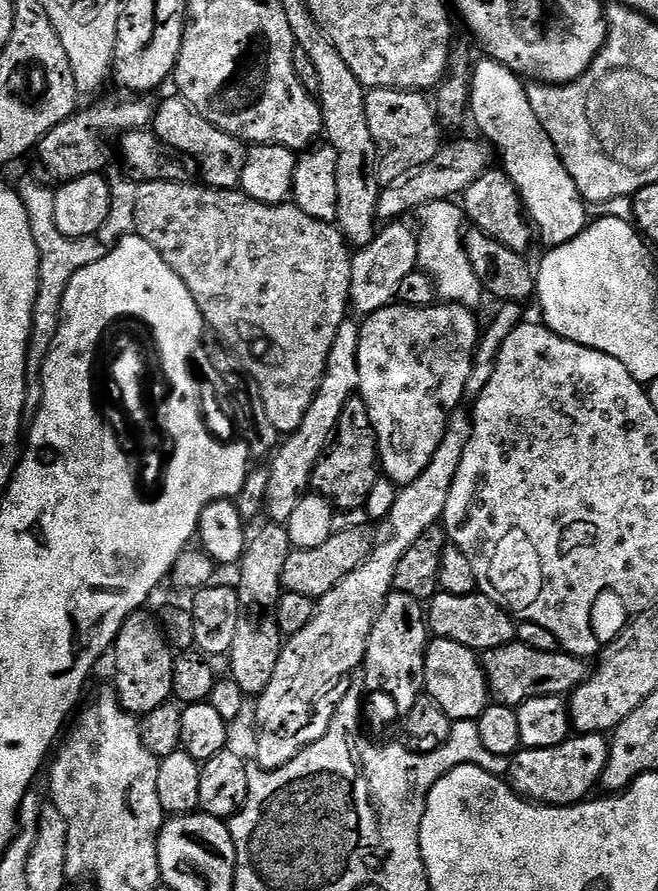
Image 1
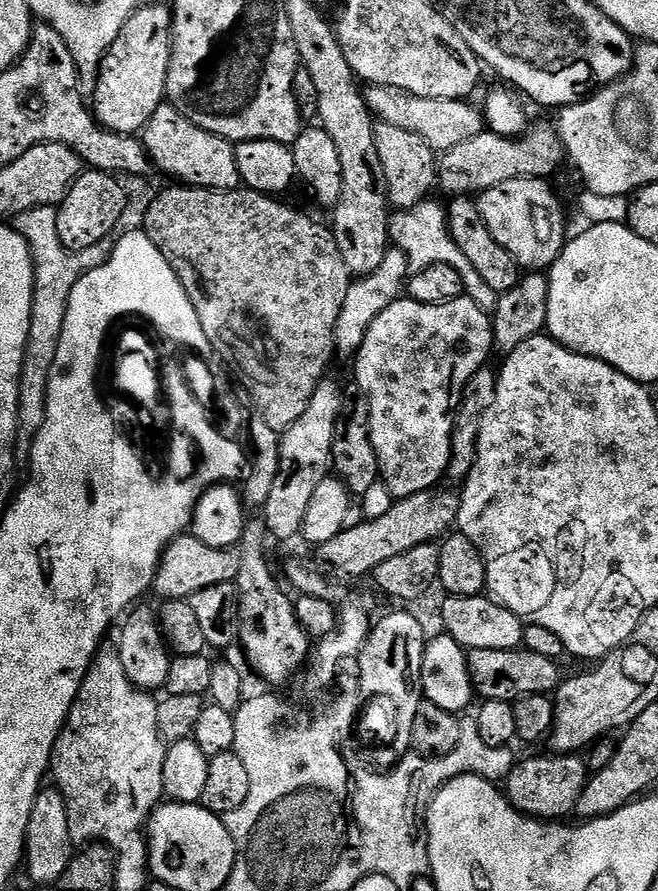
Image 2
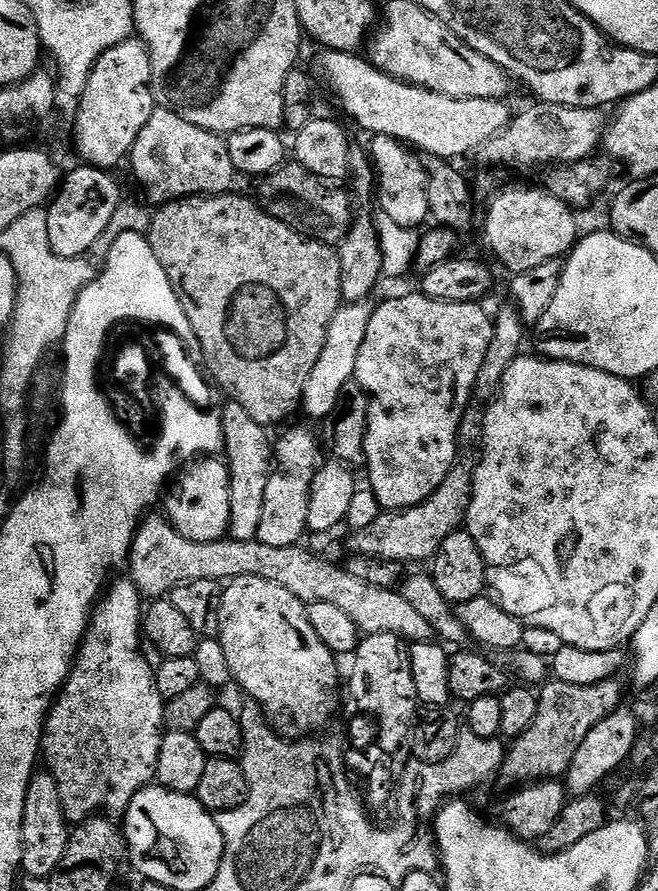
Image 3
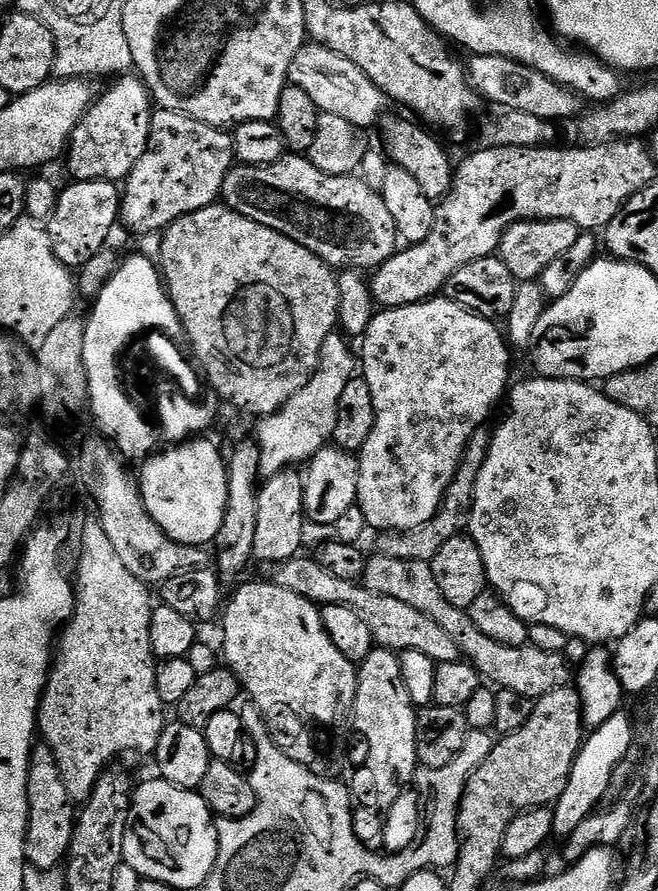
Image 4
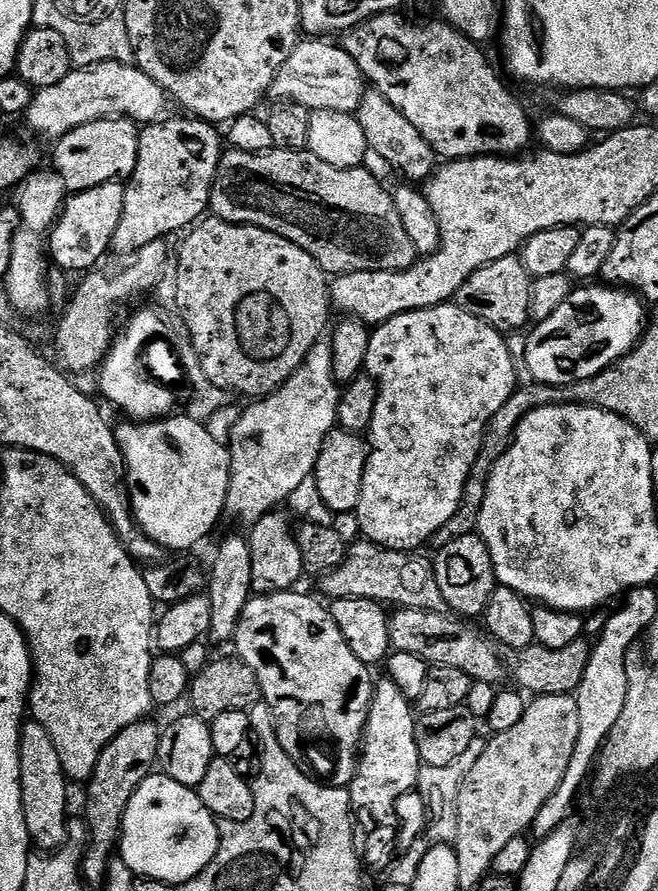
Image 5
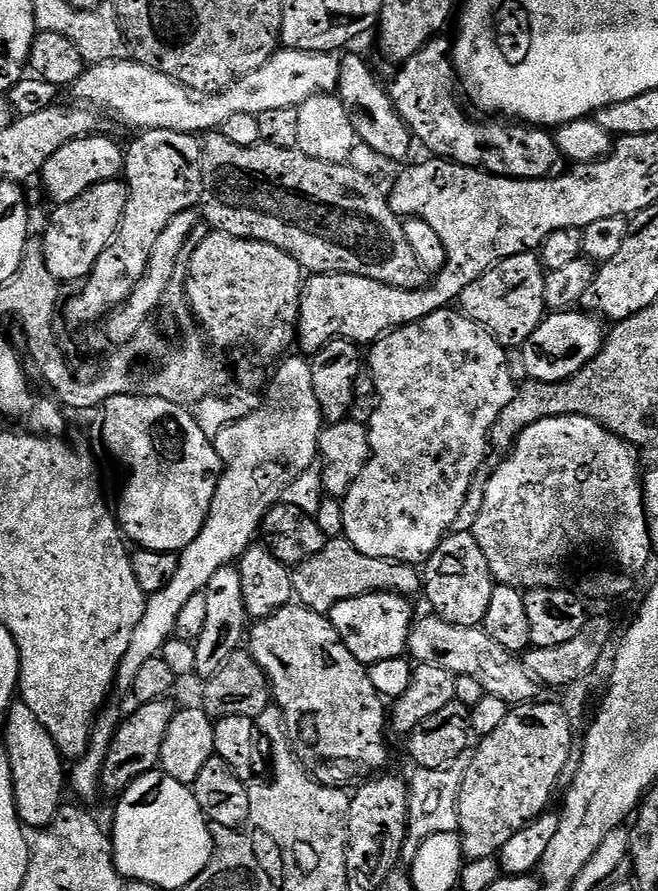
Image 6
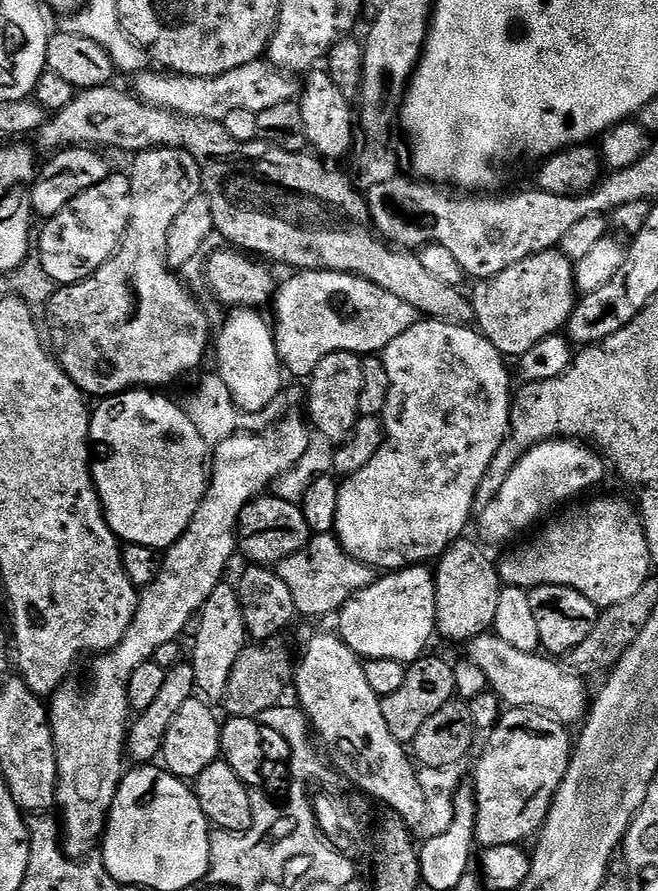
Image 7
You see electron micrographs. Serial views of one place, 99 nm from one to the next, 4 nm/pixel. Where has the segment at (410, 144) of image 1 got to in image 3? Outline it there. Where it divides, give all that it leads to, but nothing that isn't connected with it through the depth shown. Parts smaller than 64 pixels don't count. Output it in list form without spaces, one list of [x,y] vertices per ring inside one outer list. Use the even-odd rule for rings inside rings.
[[[372,136],[370,142],[370,159],[376,170],[378,200],[380,196],[378,208],[400,226],[416,230],[420,228],[419,224],[429,223],[430,194],[424,160],[409,145],[389,136]]]

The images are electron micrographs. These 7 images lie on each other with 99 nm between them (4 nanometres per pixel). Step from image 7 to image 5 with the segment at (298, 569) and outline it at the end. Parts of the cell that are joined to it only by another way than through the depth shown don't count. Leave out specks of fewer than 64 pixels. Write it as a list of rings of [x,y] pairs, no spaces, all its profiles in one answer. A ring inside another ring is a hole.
[[[363,538],[348,545],[348,552],[344,555],[344,561],[337,566],[333,572],[319,577],[318,584],[322,591],[328,595],[329,601],[345,600],[354,598],[355,600],[374,600],[378,604],[391,606],[393,609],[413,608],[414,610],[426,610],[427,612],[449,611],[448,603],[442,598],[442,590],[438,590],[438,578],[434,574],[434,563],[428,560],[424,554],[416,552],[399,552],[389,548],[379,548],[377,544],[371,544],[369,540]]]

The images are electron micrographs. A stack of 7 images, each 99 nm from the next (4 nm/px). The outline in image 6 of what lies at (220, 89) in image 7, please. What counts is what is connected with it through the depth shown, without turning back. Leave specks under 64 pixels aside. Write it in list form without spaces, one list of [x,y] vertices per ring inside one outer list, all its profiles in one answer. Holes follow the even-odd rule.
[[[281,47],[258,70],[250,70],[242,78],[233,82],[221,92],[195,92],[192,88],[182,86],[174,78],[140,63],[135,58],[107,60],[85,67],[83,74],[72,85],[73,101],[89,108],[95,108],[109,117],[117,116],[124,124],[135,130],[178,130],[193,134],[207,134],[223,129],[233,114],[250,114],[258,116],[266,110],[286,110],[299,106],[315,95],[335,93],[340,86],[340,56],[330,52],[303,52],[293,48]]]

